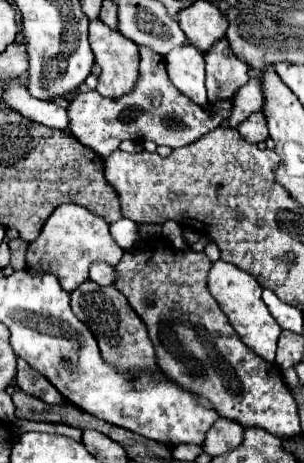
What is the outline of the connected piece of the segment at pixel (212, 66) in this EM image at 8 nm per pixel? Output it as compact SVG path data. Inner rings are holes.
M226 37L216 41L216 45L204 53L204 61L208 101L232 99L234 93L250 79L248 65L232 53Z

